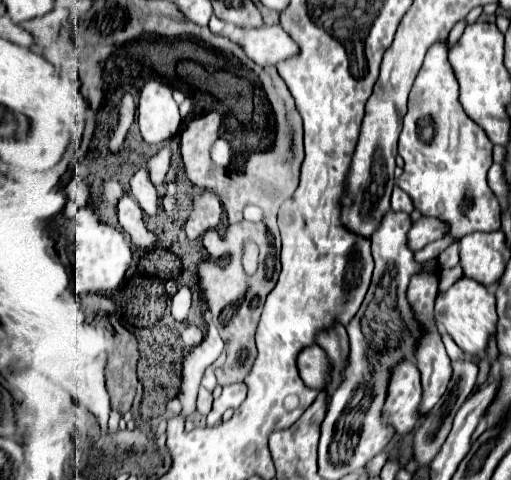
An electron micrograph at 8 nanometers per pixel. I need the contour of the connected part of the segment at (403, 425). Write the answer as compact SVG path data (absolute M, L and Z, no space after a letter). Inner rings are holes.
M412 360L398 362L392 368L392 378L388 380L388 394L384 404L384 424L392 426L398 436L414 432L422 420L418 414L420 396L422 384L416 364Z

